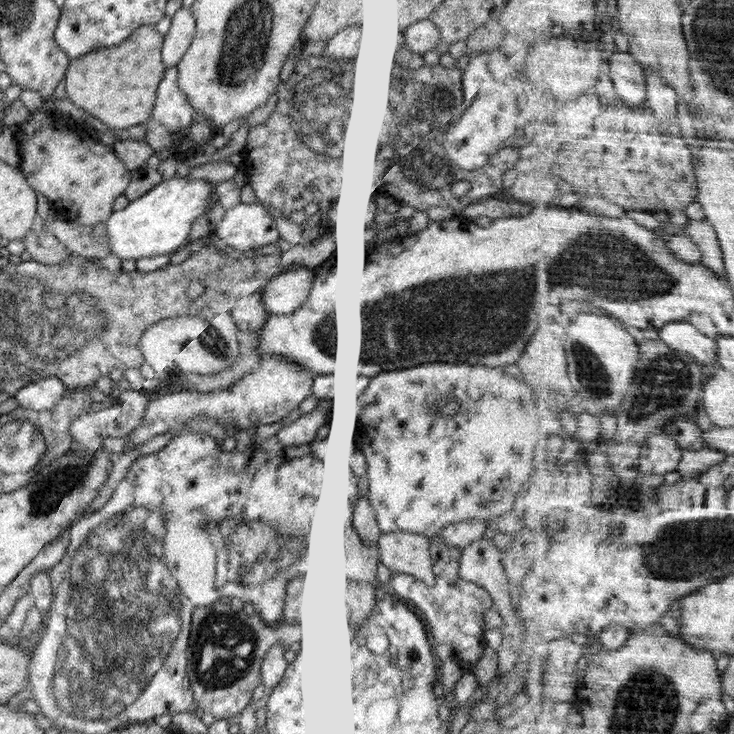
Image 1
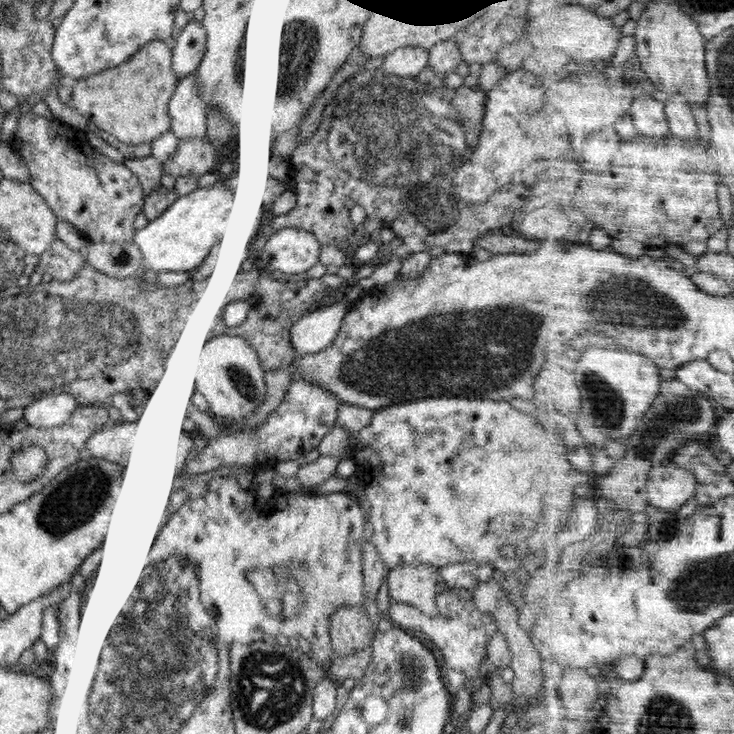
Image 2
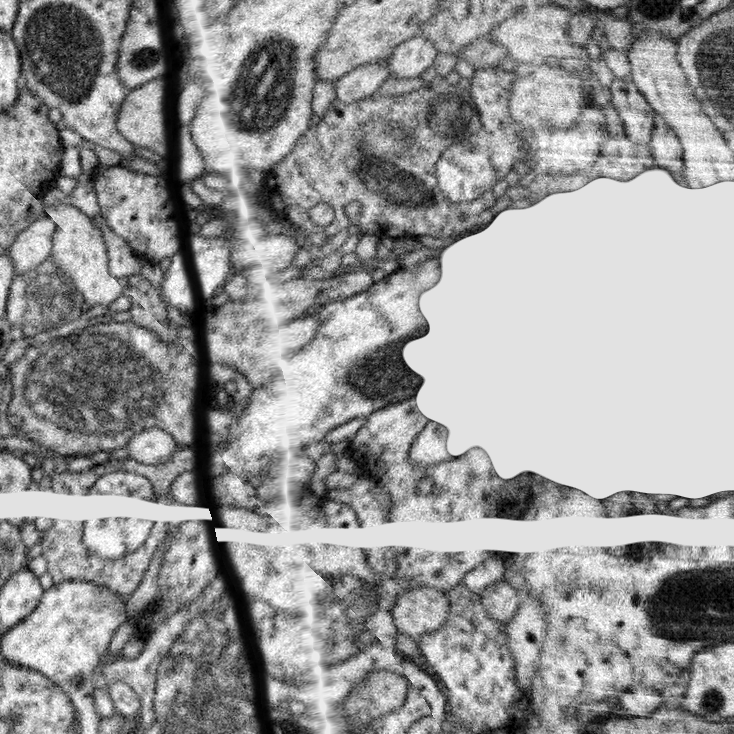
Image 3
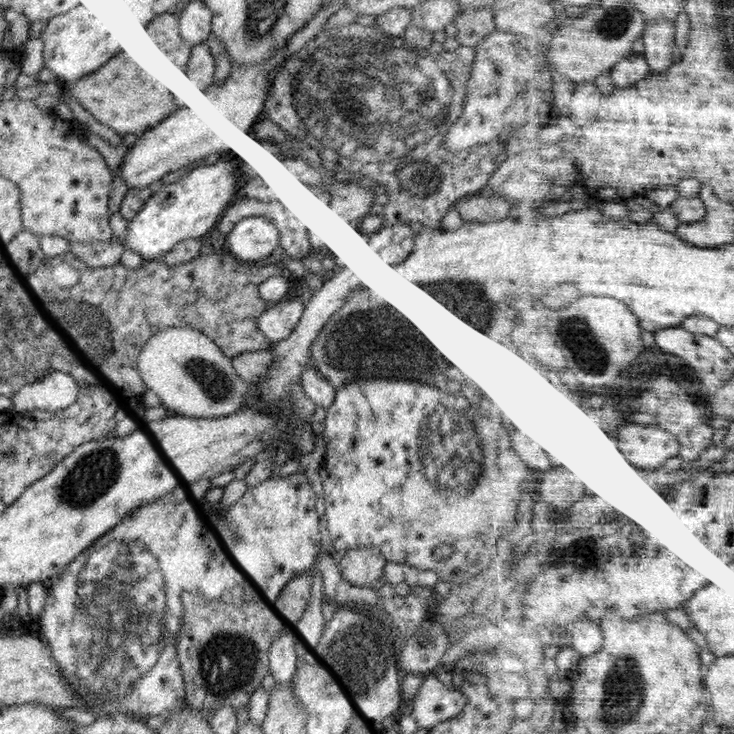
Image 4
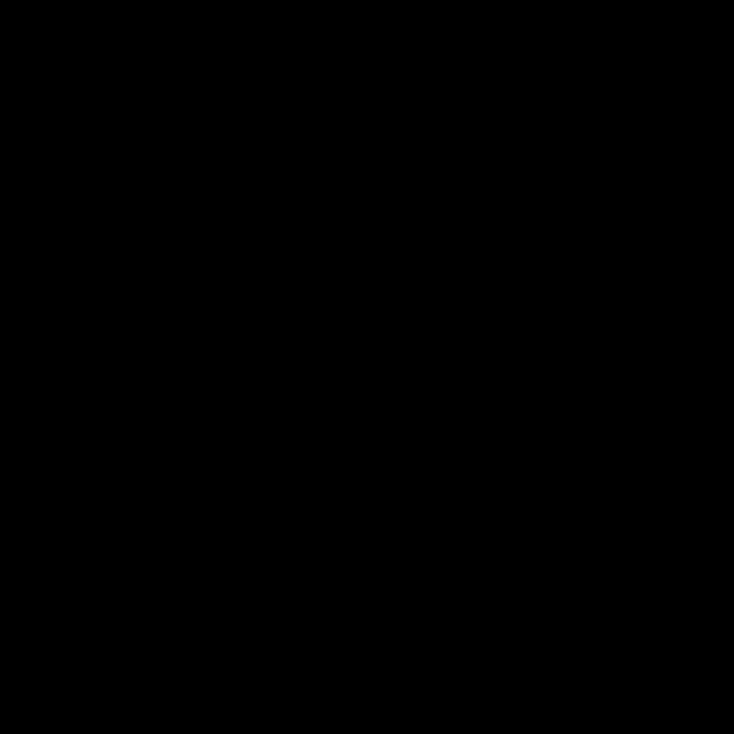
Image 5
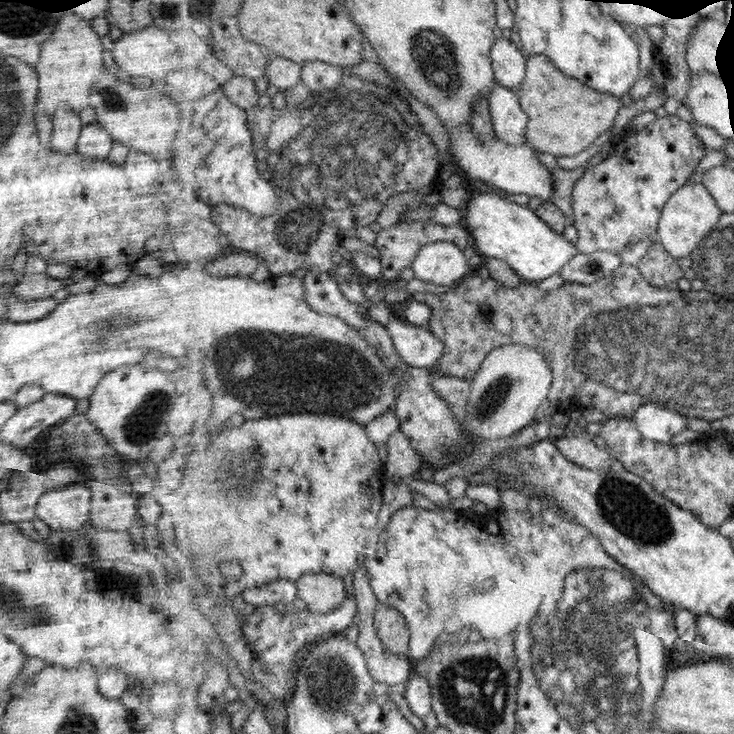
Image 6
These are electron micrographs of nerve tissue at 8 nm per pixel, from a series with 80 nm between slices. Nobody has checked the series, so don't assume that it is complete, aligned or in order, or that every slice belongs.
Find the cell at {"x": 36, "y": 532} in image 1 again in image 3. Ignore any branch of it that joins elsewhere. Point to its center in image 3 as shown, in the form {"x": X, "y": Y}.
{"x": 66, "y": 638}

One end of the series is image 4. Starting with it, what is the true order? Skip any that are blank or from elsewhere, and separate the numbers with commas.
4, 6, 2, 1, 3

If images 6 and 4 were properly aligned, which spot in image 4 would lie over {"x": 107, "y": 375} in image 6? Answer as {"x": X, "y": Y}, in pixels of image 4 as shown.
{"x": 619, "y": 308}

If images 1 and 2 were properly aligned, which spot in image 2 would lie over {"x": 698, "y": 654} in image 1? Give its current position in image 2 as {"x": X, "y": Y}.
{"x": 716, "y": 686}

